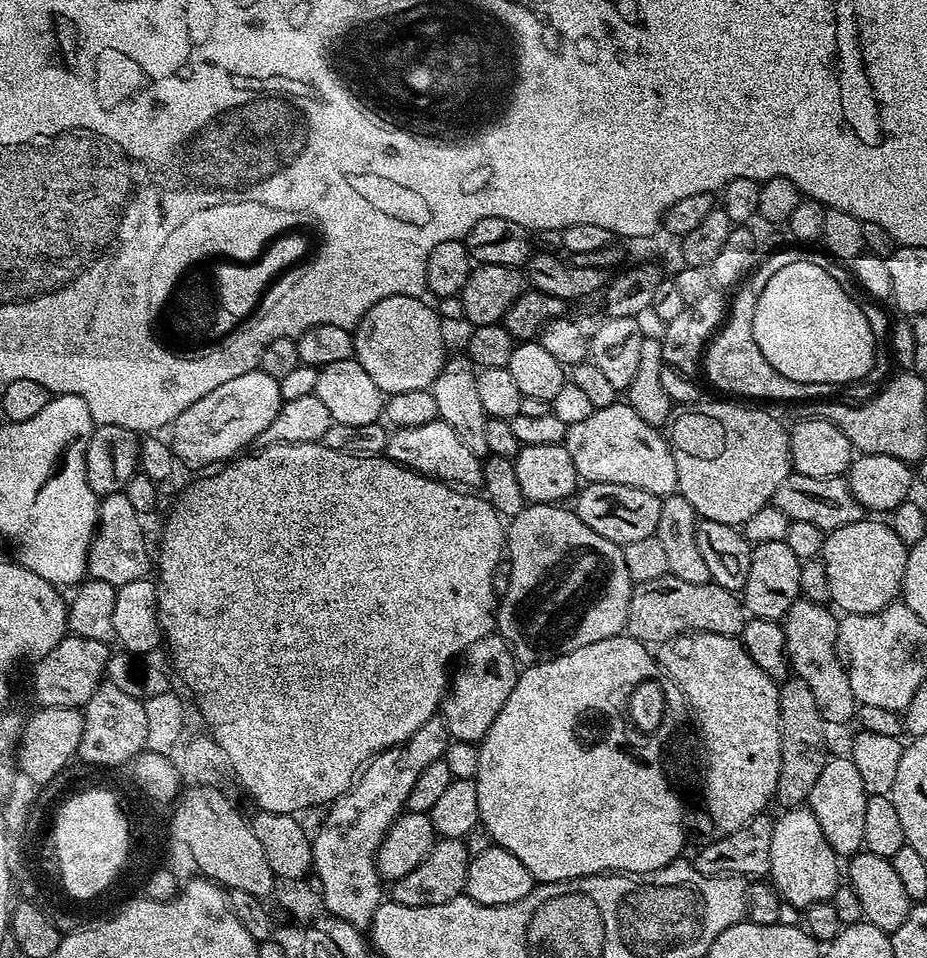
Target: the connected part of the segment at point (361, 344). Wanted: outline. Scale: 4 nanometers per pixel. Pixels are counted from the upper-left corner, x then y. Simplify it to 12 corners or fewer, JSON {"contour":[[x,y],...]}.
{"contour":[[418,296],[382,298],[354,358],[385,394],[431,389],[442,321]]}

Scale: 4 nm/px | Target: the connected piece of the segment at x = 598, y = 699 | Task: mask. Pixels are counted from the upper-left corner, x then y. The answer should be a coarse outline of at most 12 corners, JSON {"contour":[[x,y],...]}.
{"contour":[[627,634],[517,675],[479,741],[480,824],[549,884],[653,872],[685,805],[612,728]]}

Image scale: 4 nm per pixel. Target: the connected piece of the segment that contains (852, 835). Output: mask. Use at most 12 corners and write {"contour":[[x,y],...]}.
{"contour":[[833,755],[806,806],[837,857],[864,848],[866,802],[851,755]]}

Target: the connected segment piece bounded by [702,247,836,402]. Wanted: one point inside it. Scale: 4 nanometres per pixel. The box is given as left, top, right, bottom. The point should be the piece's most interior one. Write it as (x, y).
(734, 365)

